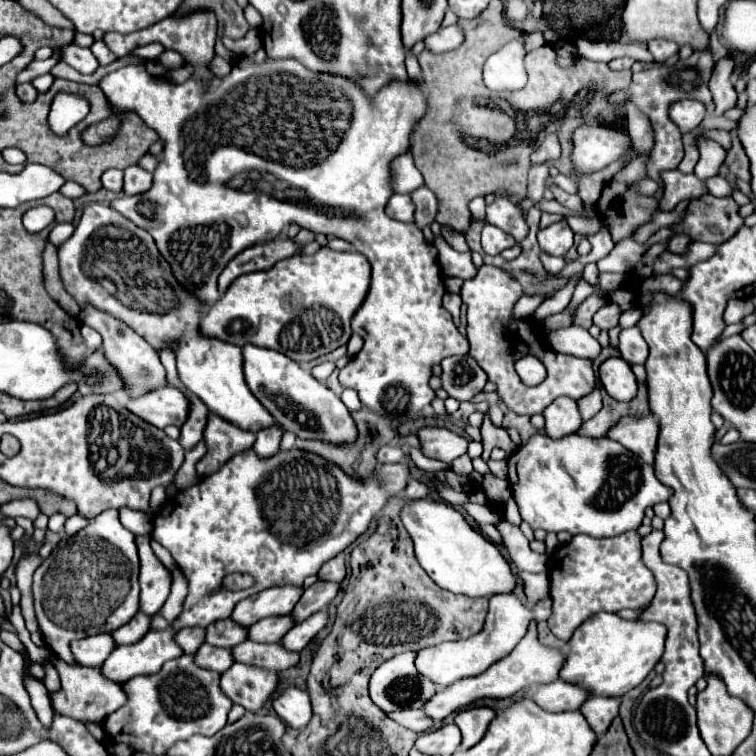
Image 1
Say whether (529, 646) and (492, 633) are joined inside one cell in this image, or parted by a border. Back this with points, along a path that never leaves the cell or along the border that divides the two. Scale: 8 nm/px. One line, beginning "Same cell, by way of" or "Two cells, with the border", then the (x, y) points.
Two cells, with the border (462, 679), (480, 675), (490, 665), (511, 653), (513, 648), (524, 638), (529, 624), (533, 620), (538, 622)

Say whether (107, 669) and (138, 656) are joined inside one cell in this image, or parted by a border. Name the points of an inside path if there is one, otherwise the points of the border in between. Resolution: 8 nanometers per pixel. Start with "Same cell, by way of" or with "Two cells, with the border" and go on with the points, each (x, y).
Same cell, by way of (123, 660)

